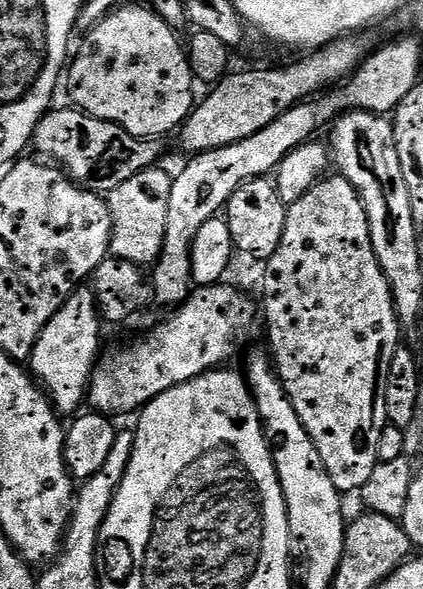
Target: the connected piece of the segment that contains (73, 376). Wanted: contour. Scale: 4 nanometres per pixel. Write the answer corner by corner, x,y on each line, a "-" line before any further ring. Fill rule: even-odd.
83,285
71,293
60,313
56,313
56,317
44,325
36,341
28,367
35,380
44,388
59,416
73,416
79,410
77,407
87,402
90,377
103,350
102,327
104,328
104,320
98,302
94,299
94,292
89,286

